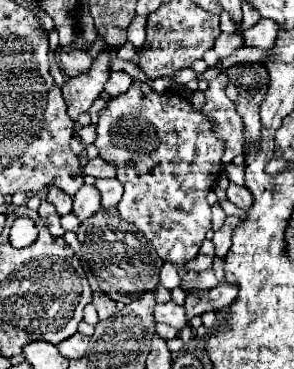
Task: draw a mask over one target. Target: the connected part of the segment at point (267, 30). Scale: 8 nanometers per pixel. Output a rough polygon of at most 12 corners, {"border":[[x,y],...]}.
{"border":[[260,19],[242,33],[248,47],[270,51],[278,25]]}

